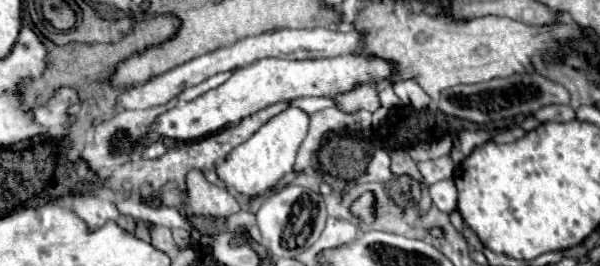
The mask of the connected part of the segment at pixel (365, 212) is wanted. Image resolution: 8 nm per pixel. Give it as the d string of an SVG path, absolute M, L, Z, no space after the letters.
M365 193L361 199L357 199L353 203L353 213L357 213L363 221L371 221L371 203L373 203L373 195Z

